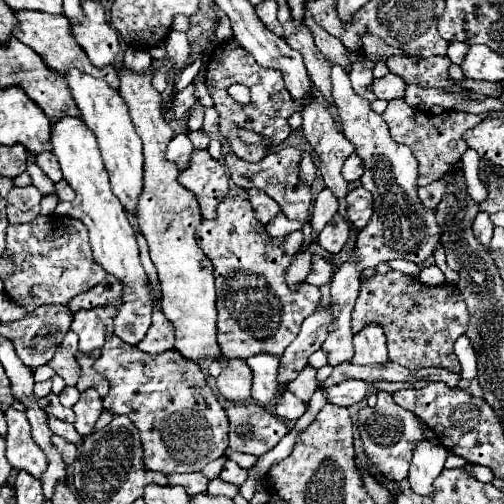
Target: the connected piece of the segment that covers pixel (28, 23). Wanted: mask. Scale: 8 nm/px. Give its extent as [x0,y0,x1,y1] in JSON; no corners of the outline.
[13,10,119,88]

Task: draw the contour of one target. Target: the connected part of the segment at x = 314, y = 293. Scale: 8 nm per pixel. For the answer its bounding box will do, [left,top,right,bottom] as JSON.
[199,196,321,358]

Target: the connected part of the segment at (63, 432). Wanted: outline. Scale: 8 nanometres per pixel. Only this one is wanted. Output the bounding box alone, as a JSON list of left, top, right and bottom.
[47,416,81,444]

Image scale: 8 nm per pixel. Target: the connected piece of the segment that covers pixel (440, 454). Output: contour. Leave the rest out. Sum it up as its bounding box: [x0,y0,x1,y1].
[407,442,449,496]

